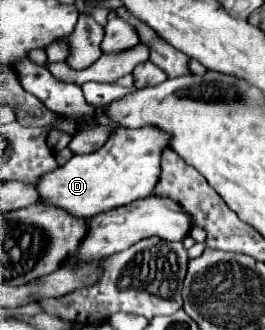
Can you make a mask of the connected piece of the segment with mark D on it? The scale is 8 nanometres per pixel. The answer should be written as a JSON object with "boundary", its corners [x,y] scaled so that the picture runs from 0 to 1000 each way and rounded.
{"boundary":[[[577,379],[525,391],[442,385],[374,458],[275,470],[238,506],[155,536],[140,573],[155,573],[162,615],[200,615],[283,658],[358,658],[366,645],[577,591],[608,530],[608,464],[638,433],[645,409]]]}

